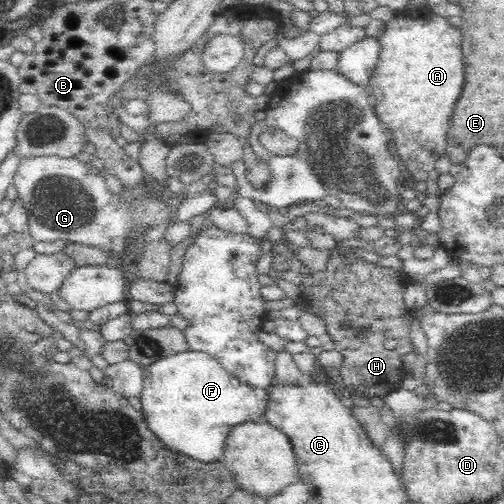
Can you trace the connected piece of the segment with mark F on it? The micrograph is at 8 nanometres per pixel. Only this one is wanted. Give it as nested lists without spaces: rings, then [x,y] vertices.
[[[188,350],[155,361],[144,368],[143,390],[139,396],[148,428],[174,454],[188,456],[200,463],[214,463],[223,458],[228,434],[235,426],[255,421],[264,415],[268,406],[269,390],[241,383],[228,374],[210,354]]]

